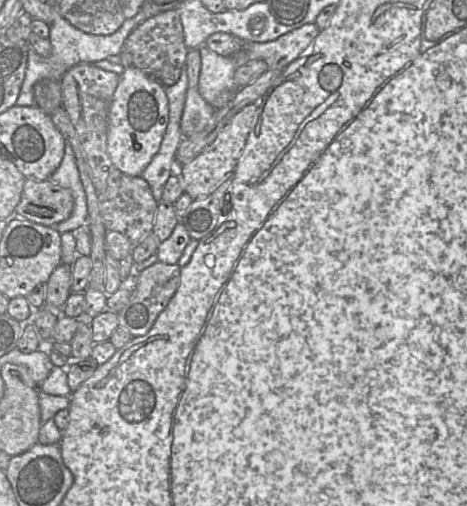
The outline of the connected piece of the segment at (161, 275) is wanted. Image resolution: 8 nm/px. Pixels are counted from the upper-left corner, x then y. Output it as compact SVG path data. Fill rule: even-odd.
M157 261L138 274L136 289L128 303L118 312L119 326L127 329L133 337L145 335L159 314L175 295L181 280L181 267Z

